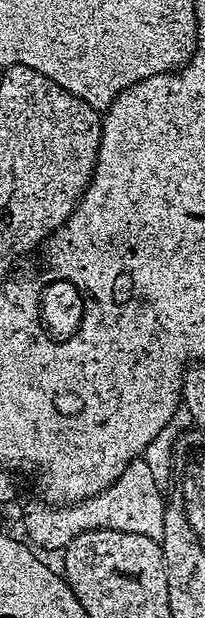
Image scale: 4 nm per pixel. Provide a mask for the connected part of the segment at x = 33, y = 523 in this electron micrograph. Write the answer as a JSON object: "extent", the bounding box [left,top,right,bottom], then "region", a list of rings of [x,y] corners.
{"extent":[22,457,164,552],"region":[[[142,457],[132,460],[116,482],[108,485],[108,489],[84,501],[58,506],[41,501],[35,503],[35,507],[30,507],[23,513],[22,527],[26,530],[25,538],[35,548],[43,547],[46,551],[61,552],[72,541],[76,541],[82,531],[116,529],[124,533],[140,533],[156,540],[161,540],[164,533],[164,491],[156,485],[156,477],[152,477],[152,469],[148,469],[145,458]]]}

